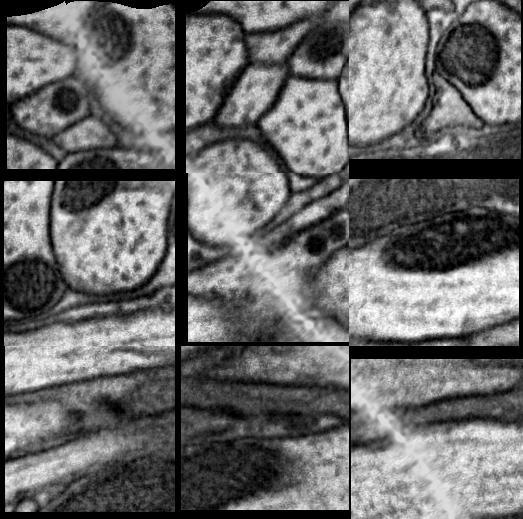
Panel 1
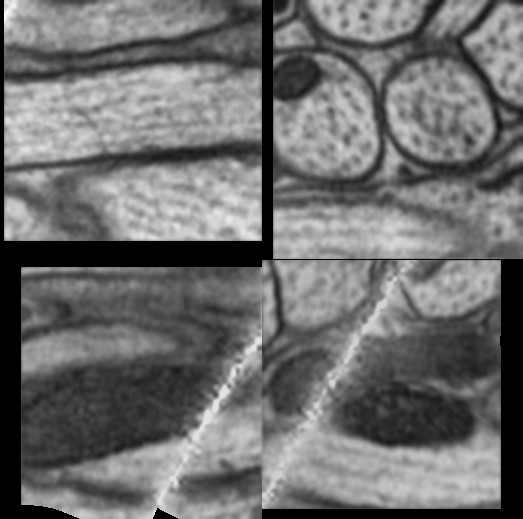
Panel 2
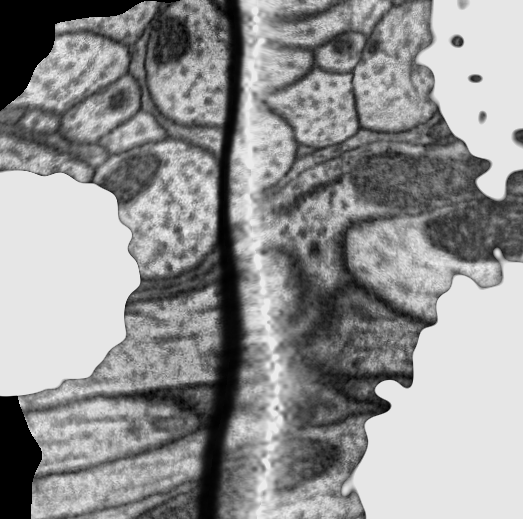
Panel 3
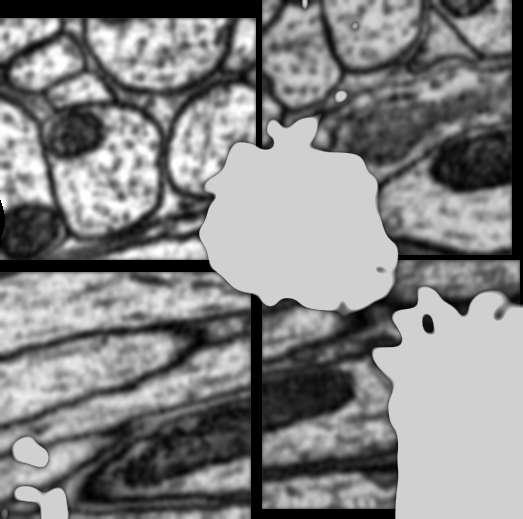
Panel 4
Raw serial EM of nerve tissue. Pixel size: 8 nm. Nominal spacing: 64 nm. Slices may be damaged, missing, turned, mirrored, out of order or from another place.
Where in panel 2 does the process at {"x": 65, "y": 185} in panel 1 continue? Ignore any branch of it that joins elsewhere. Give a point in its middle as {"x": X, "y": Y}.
{"x": 318, "y": 106}

